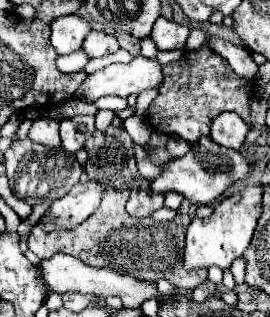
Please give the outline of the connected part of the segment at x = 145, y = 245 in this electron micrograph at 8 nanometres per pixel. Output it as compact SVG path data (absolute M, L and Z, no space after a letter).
M129 187L125 189L105 189L99 209L77 229L71 231L55 231L45 233L43 227L35 225L29 235L29 251L33 251L39 259L47 259L57 251L73 255L81 259L85 265L95 267L111 267L119 273L131 273L137 279L159 281L167 279L179 289L195 289L203 281L207 281L205 269L195 269L191 273L183 267L183 245L185 245L185 229L191 221L189 215L177 215L173 221L153 221L151 217L131 217L125 211L125 203L129 199Z

